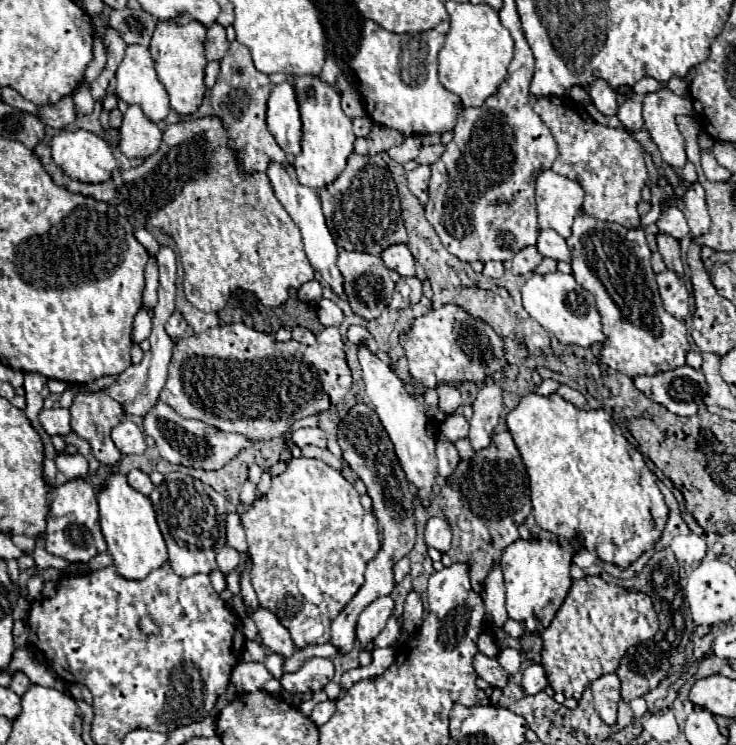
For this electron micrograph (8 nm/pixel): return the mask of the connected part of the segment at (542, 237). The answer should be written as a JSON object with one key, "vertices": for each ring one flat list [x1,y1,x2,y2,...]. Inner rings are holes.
{"vertices":[[539,230,539,240,537,240,537,250,545,258,553,260,571,260,571,252,565,244,565,240,555,232,555,230]]}

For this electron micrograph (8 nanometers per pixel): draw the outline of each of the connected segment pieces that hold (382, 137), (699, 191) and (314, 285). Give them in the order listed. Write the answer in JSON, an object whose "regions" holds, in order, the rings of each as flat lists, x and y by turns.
{"regions":[[[377,126,367,138,355,140,355,152,361,156,373,156,383,150,389,150,391,146,399,146,405,140,405,136,393,128]],[[693,182,685,196,683,196,683,204,685,204,685,216,691,228,693,236,705,234,711,226,709,222,709,214,707,214,707,204,705,204,705,190,701,186,701,182]],[[311,280,311,282,305,282,301,288,299,288,299,298,303,302,309,302,309,304,317,304,323,296,323,286,319,284,319,280]]]}

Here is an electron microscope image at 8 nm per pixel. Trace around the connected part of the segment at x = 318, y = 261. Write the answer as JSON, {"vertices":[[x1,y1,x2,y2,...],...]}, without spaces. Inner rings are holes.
{"vertices":[[269,162,267,176,271,180,271,186,273,186,273,192,275,192,277,200,283,204,283,208,287,210,287,214,295,220,295,224,301,230,303,244,305,244,305,254,307,254,311,266,321,274,321,278,331,286,331,290,337,296,345,298,345,294,343,294,343,278,341,278,341,272,335,266,337,264,337,244,333,242,333,236,327,230,327,224,325,224,325,218,323,218,323,212,321,212,321,202,319,202,317,190,307,188,307,186,303,186,299,182,293,164,287,164,285,166,281,162]]}

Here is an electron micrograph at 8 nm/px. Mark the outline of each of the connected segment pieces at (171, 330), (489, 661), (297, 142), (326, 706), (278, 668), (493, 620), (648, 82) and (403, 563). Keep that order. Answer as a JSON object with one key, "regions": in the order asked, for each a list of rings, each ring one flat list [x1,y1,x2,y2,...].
{"regions":[[[171,314,171,318,167,320,167,326,165,326,165,332,169,334,171,340,177,340,181,336,185,336,185,330,187,330,187,322,183,320,181,314]],[[479,652,473,658,473,666,475,666,475,672,483,680,487,680,493,688,505,688,509,676,507,676,507,672,501,668,501,664,495,658,489,658,489,656]],[[289,82,275,84,267,102,267,130,285,154,301,152,301,118,299,106]],[[327,700,327,702,321,702,315,706,313,714,311,714,311,720,317,724,317,726,323,726,331,716,335,714,335,702,333,700]],[[271,652,267,658,265,658,265,666,267,666,267,670,275,676,275,678,281,678,283,676,283,656,281,654,275,654,275,652]],[[495,566,489,576,485,578,485,590,483,590,483,602,487,620,493,626,502,627,508,619,505,608,505,583,503,573,499,566]],[[641,78,635,86,633,92,635,94,649,94,649,92,657,92,661,88,661,82,657,82,655,78]],[[401,558,395,566,393,566,393,572,395,572,395,584,403,582,403,578,409,574,409,558]]]}

